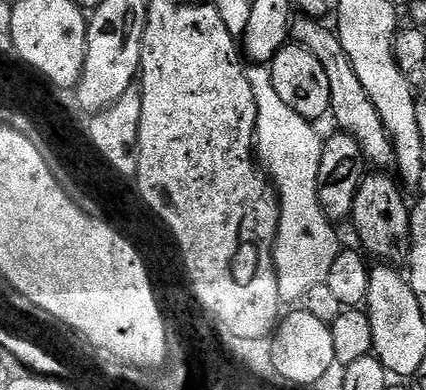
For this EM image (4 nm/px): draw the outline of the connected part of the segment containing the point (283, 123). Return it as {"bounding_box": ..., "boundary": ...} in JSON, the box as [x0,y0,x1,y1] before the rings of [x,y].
{"bounding_box":[248,67,340,302],"boundary":[[[254,67],[249,70],[248,76],[252,83],[252,91],[256,95],[256,131],[254,143],[256,156],[269,180],[272,182],[278,195],[278,234],[274,237],[274,266],[278,272],[278,286],[283,302],[301,302],[311,287],[326,284],[328,271],[332,271],[332,263],[340,252],[338,237],[334,234],[335,226],[324,215],[318,202],[318,176],[320,175],[320,159],[322,158],[323,134],[318,134],[313,124],[304,120],[280,95],[276,95],[276,87],[272,87],[269,68]]]}

